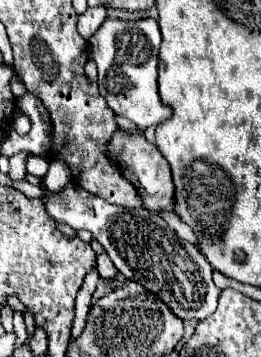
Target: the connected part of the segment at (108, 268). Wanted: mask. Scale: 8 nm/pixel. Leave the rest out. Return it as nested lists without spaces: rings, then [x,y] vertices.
[[[102,253],[102,255],[96,257],[96,269],[98,269],[98,273],[100,273],[102,279],[112,279],[118,273],[118,269],[114,267],[114,263],[110,261],[110,257],[106,253]]]

